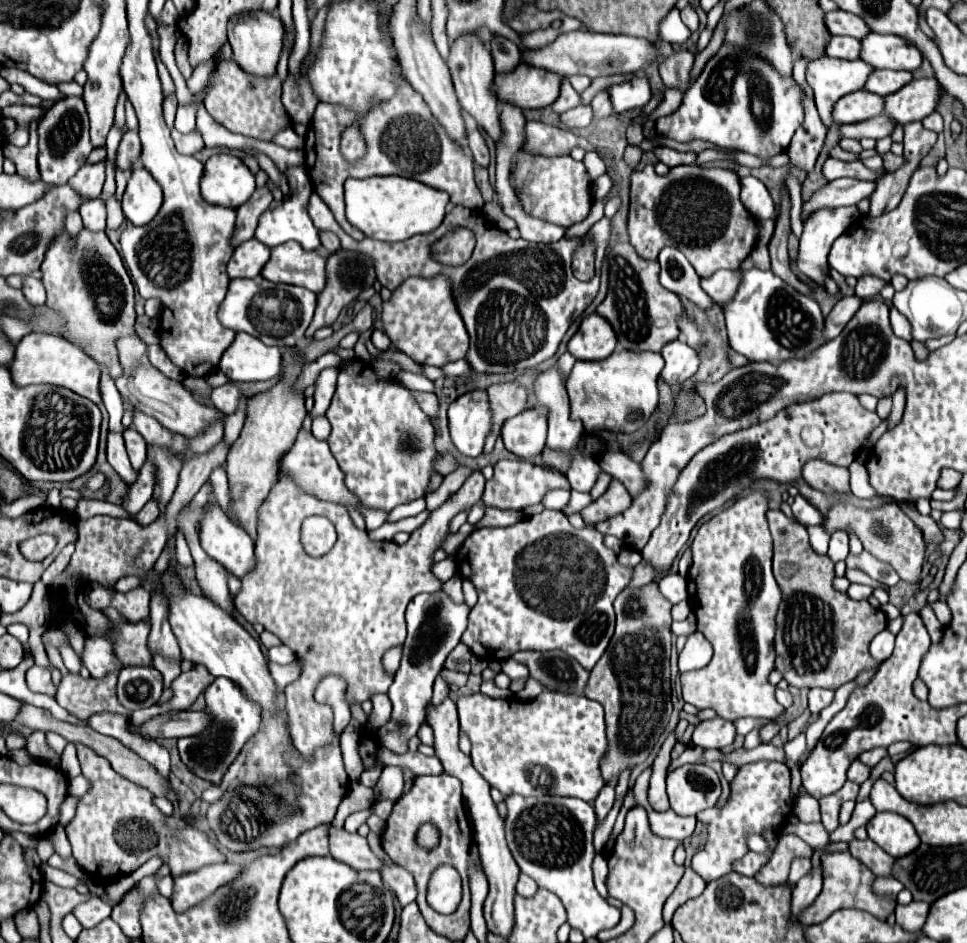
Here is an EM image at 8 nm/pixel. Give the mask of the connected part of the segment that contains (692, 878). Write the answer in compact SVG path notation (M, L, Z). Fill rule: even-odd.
M691 867L685 869L685 876L681 878L677 890L669 896L669 900L665 902L665 908L663 908L663 920L669 922L673 912L689 898L697 898L701 892L705 890L705 882L691 870Z

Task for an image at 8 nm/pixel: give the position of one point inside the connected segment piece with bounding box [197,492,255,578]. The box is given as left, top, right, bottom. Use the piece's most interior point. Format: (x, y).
(223, 541)

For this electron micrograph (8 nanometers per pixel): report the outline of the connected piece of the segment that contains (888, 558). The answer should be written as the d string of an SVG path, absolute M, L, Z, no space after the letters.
M895 500L883 502L877 508L861 508L849 502L837 502L835 506L831 506L827 510L823 528L827 534L833 534L837 530L843 532L853 532L863 548L873 554L877 560L891 564L897 574L901 576L901 580L905 582L917 582L919 580L919 572L921 572L921 564L925 558L925 542L923 542L923 534L917 532L915 524L909 520L909 516L897 506Z

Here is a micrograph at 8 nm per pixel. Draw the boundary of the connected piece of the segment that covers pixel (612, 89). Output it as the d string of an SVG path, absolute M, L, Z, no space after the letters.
M645 76L635 78L631 82L609 86L607 92L609 92L609 100L613 104L613 112L617 112L617 114L631 110L631 108L645 106L651 98L651 86Z

